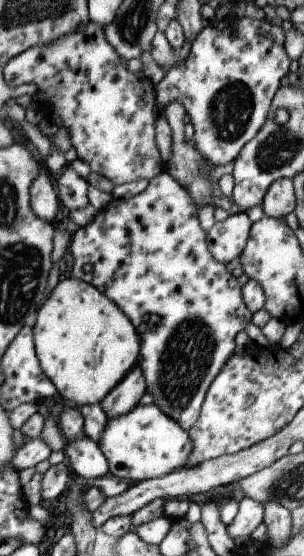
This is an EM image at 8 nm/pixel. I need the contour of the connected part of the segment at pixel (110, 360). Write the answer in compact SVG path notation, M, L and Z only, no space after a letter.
M63 275L51 295L45 303L39 308L36 315L35 324L33 325L33 340L35 343L35 352L38 356L42 371L45 376L54 384L57 392L66 402L72 402L76 406L89 406L100 404L101 401L118 385L126 374L139 363L141 339L136 331L134 324L128 319L128 316L108 297L101 292L96 286L90 285L85 281Z

